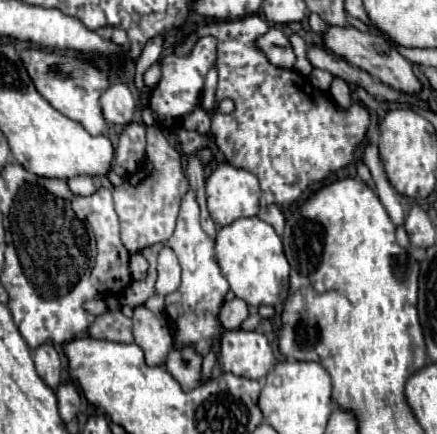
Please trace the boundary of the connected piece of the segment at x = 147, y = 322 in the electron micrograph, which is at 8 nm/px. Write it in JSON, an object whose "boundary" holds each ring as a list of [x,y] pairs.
{"boundary":[[[137,306],[133,310],[133,336],[135,344],[145,352],[145,360],[149,366],[157,366],[165,362],[165,356],[171,350],[171,332],[169,324],[157,318],[149,308]]]}

